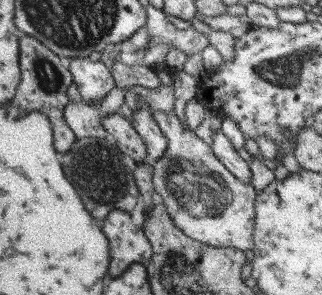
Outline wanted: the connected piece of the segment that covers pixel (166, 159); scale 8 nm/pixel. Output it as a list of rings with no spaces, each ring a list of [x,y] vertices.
[[[149,105],[147,108],[151,111],[151,116],[153,116],[153,120],[155,120],[155,123],[159,126],[159,128],[161,128],[163,135],[167,137],[167,141],[169,141],[167,142],[165,154],[163,154],[161,158],[153,161],[151,163],[151,167],[155,194],[157,195],[159,201],[166,206],[173,224],[179,228],[179,230],[182,230],[187,236],[190,236],[193,240],[201,242],[202,244],[207,244],[218,248],[235,248],[242,251],[255,248],[255,245],[253,245],[254,241],[252,232],[254,227],[254,200],[256,199],[256,190],[253,188],[253,185],[251,183],[237,180],[237,178],[235,178],[235,176],[227,170],[227,167],[214,155],[212,148],[203,142],[201,138],[198,138],[193,131],[187,130],[187,128],[181,124],[177,114],[175,114],[175,110],[172,110],[170,113],[163,113],[153,110]]]

